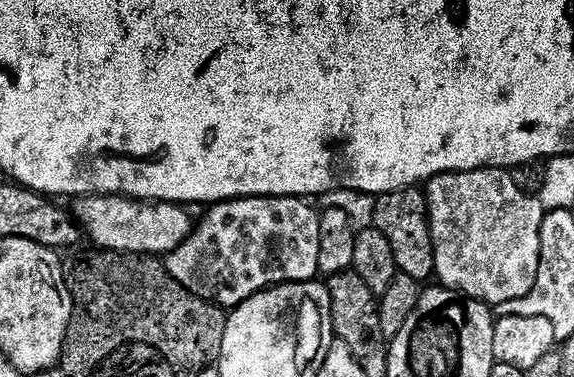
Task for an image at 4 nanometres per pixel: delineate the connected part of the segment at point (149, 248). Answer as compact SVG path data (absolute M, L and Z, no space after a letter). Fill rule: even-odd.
M80 204L74 210L74 217L80 223L83 233L88 234L97 242L97 247L104 250L114 250L125 254L150 254L153 256L167 256L172 250L182 244L192 233L193 219L188 219L189 211L183 206L175 204Z

